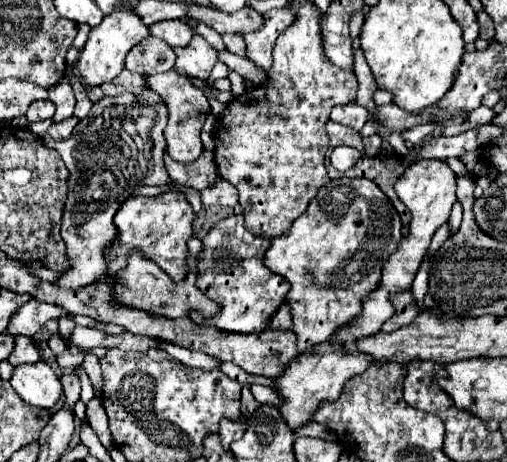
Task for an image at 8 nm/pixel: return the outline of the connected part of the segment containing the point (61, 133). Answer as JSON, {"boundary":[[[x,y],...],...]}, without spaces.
{"boundary":[[[69,117],[69,119],[65,119],[65,121],[53,123],[53,125],[49,127],[49,135],[51,135],[55,141],[63,141],[63,139],[67,139],[67,137],[71,135],[71,131],[73,131],[73,127],[75,127],[77,123],[79,123],[77,117]]]}

